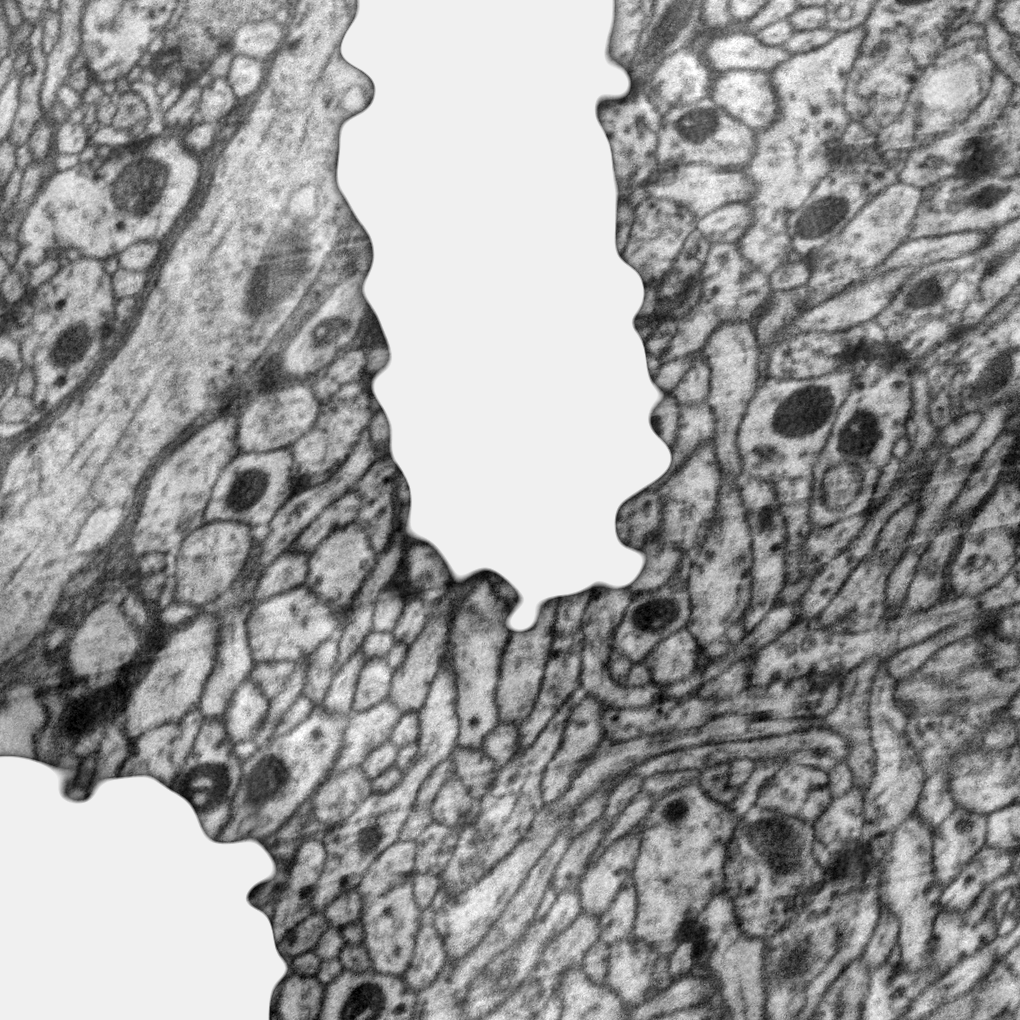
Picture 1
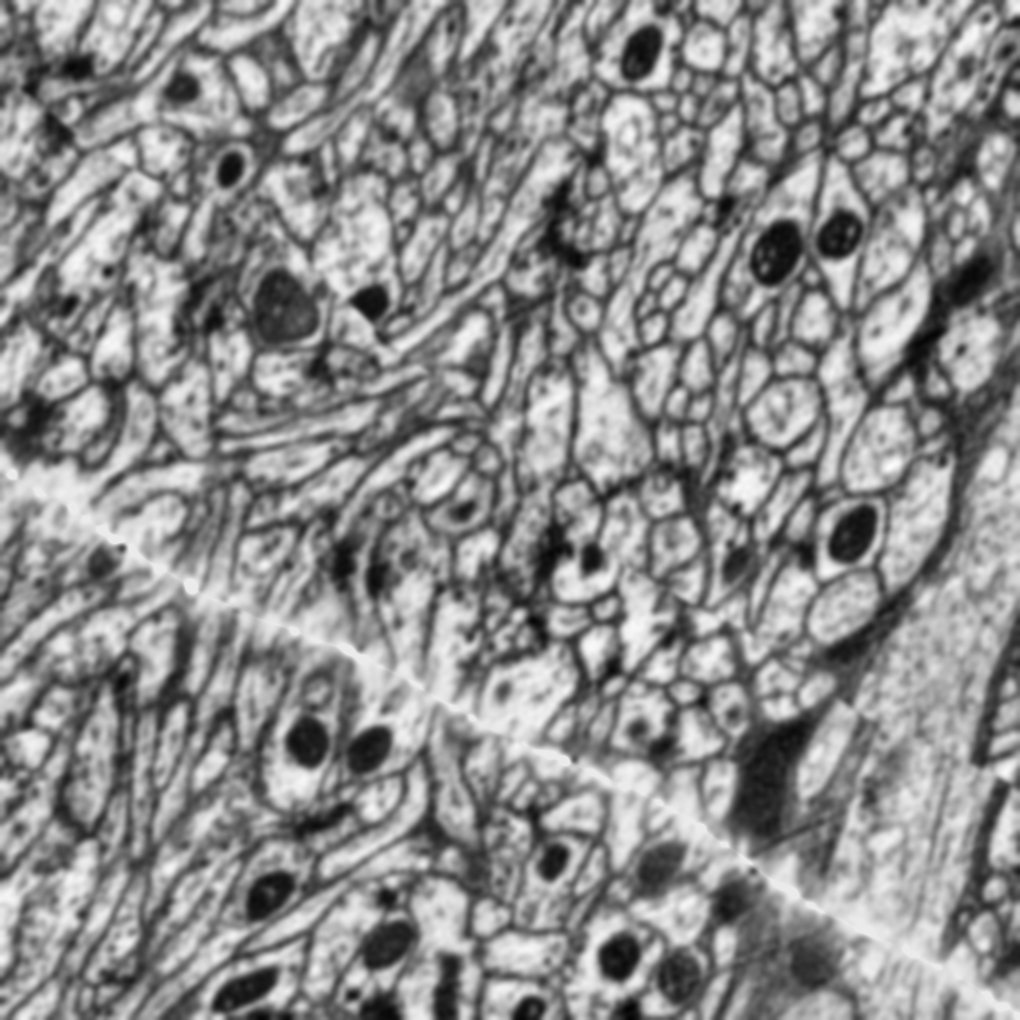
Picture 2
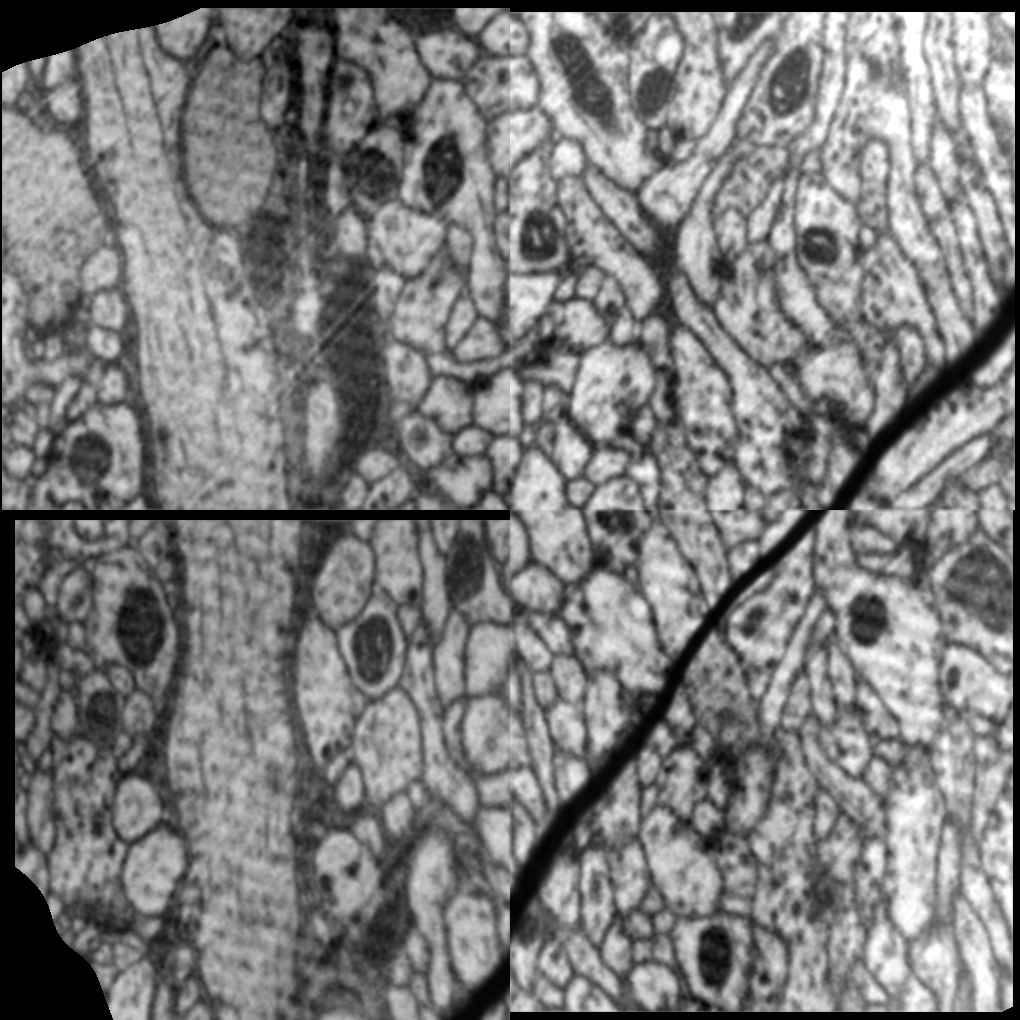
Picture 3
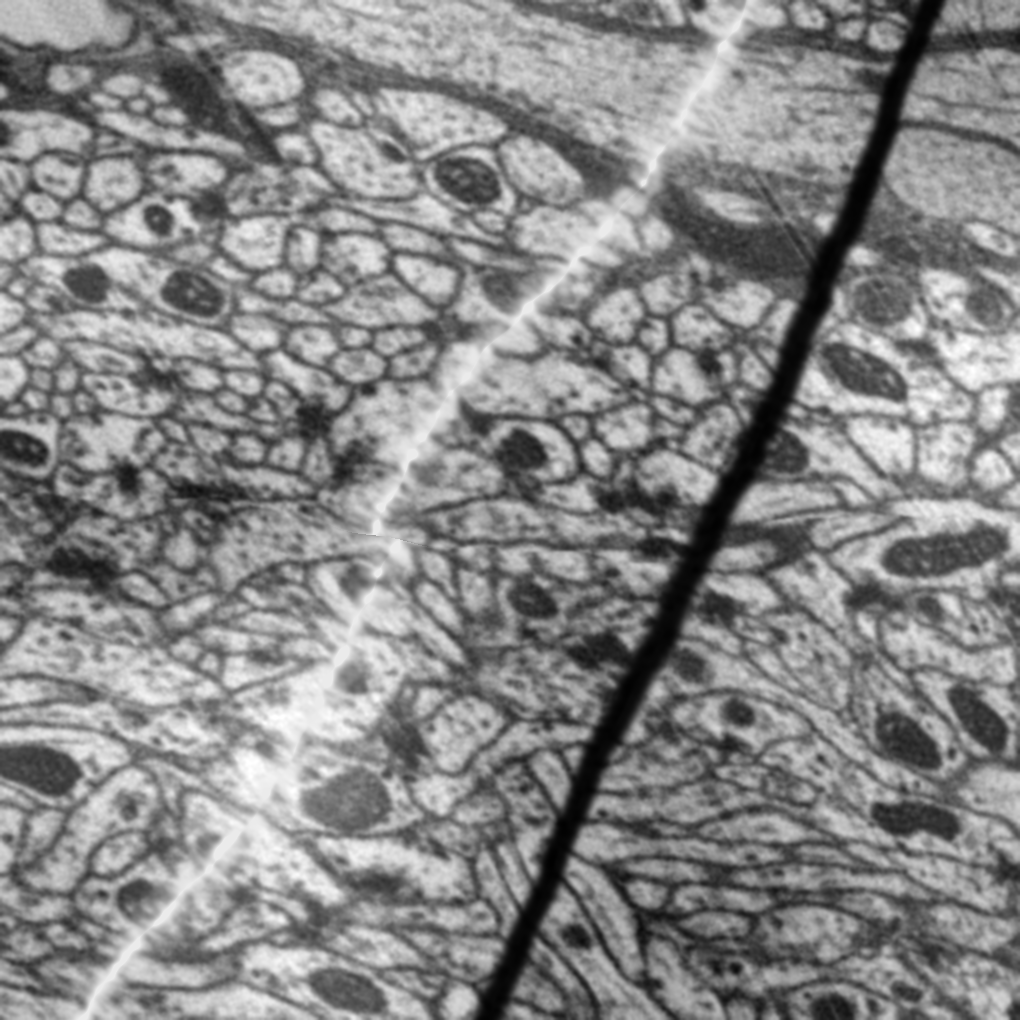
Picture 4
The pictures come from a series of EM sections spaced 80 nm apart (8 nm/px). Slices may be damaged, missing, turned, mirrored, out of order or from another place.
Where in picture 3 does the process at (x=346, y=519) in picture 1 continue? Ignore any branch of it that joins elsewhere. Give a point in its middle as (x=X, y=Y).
(x=447, y=661)

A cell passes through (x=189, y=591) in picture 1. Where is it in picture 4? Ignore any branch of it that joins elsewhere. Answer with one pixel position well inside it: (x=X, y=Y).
(x=371, y=162)

